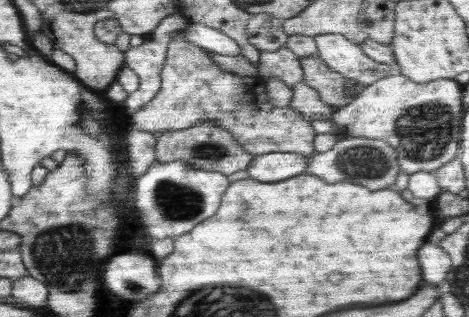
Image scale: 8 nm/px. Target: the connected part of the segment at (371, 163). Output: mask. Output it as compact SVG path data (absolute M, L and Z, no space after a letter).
M349 137L338 140L331 149L325 152L314 152L310 162L305 167L305 174L319 176L333 182L357 182L369 190L381 190L395 186L395 181L400 172L398 152L389 146L388 142L377 138Z

